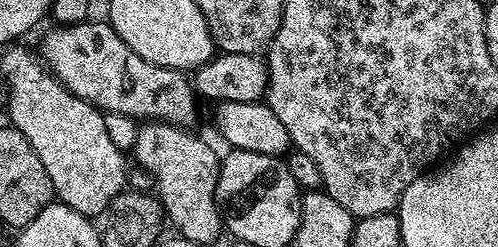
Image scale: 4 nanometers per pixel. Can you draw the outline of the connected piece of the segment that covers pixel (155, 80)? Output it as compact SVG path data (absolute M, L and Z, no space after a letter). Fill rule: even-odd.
M88 19L79 25L52 28L52 33L44 39L43 49L41 48L43 64L47 66L51 76L57 78L70 93L96 105L104 113L129 115L140 123L163 121L166 125L193 126L199 117L200 102L188 74L178 69L157 67L141 59L141 55L137 55L137 51L133 51L133 47L129 47L129 43L125 43L125 39L121 39L121 35L117 35L117 31L113 31L106 20L95 20Z

